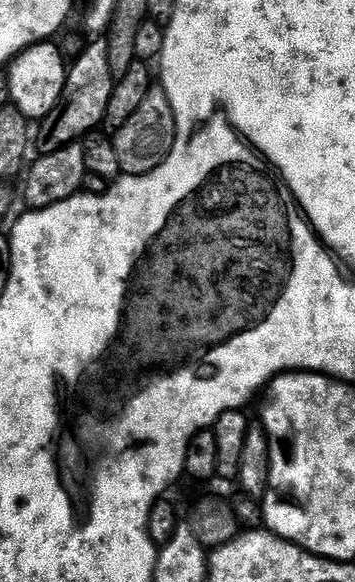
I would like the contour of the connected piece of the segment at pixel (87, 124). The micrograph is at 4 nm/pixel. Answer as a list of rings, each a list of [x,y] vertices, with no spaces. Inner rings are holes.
[[[99,36],[83,50],[83,55],[70,67],[67,78],[66,99],[54,119],[55,127],[51,130],[51,146],[58,148],[78,143],[79,138],[95,130],[107,118],[111,110],[111,101],[115,96],[115,48],[118,41],[111,36]]]

